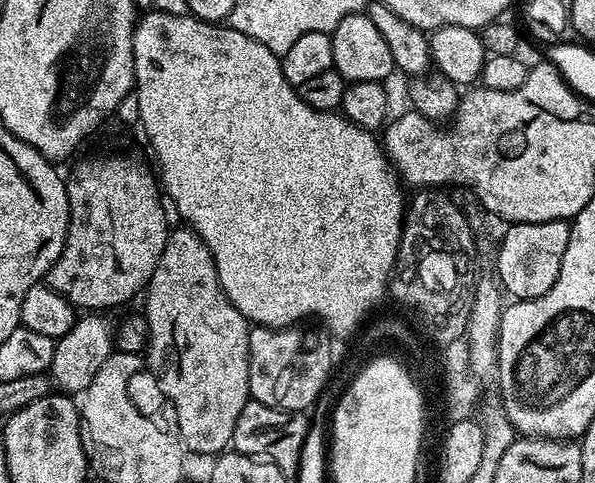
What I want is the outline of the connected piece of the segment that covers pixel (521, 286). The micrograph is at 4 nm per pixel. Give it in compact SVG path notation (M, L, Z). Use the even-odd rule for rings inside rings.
M569 221L561 222L516 222L505 227L506 235L498 246L498 274L497 281L501 289L511 299L525 300L528 298L539 298L556 284L556 276L560 276L560 264L564 264L564 252L568 252L568 240L570 239Z

